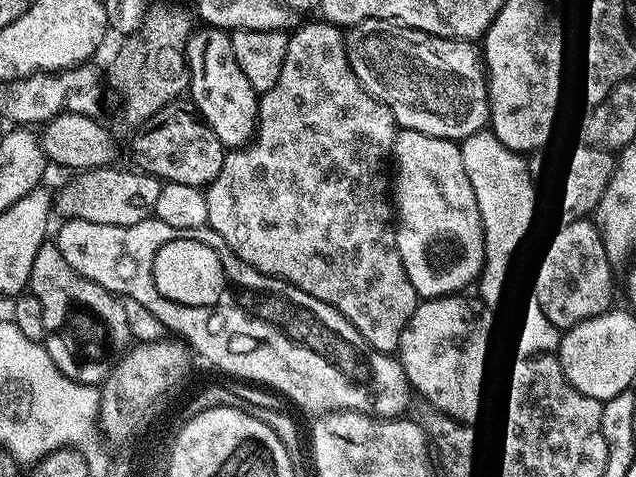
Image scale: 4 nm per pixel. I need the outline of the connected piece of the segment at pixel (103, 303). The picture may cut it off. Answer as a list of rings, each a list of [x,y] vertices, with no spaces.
[[[45,240],[38,248],[38,256],[34,256],[34,268],[30,268],[28,290],[40,305],[44,302],[88,302],[88,304],[92,304],[96,310],[100,310],[104,314],[104,318],[108,320],[108,324],[112,328],[112,336],[116,340],[114,352],[120,358],[128,353],[133,336],[130,332],[130,324],[126,324],[123,301],[112,291],[102,288],[90,279],[83,278],[78,272],[74,272],[74,268],[70,268],[70,264],[66,264],[66,260],[62,260],[62,252],[56,246],[55,241]]]

